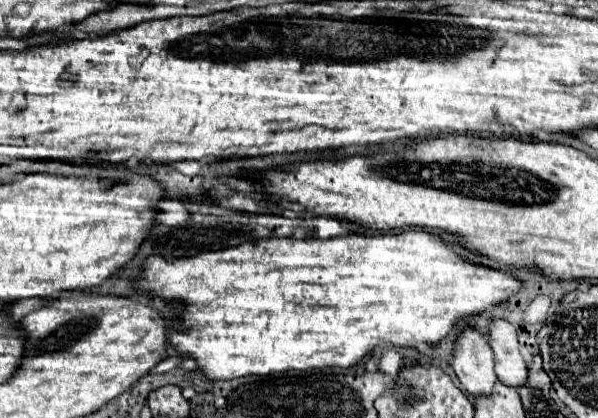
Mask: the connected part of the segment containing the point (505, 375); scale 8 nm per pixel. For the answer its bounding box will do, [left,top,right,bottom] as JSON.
[487,319,527,387]

